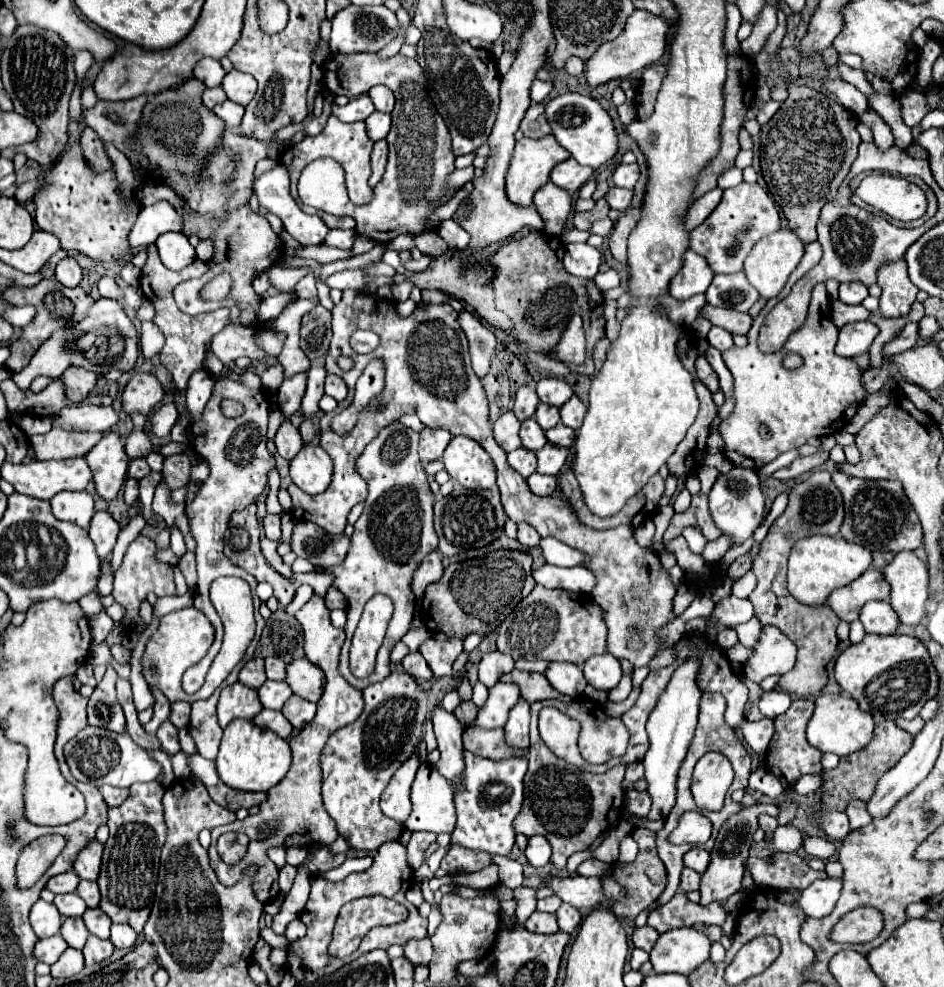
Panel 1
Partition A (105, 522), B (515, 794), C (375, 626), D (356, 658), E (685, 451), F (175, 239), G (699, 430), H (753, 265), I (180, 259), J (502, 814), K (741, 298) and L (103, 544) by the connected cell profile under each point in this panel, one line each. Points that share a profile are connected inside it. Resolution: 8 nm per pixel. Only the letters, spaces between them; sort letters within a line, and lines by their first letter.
A L
B J
C D
E G
F I
H
K

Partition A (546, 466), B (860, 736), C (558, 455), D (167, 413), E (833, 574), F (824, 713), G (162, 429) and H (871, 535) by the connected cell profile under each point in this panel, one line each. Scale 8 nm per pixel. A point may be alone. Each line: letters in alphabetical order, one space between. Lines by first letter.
A C
B F
D G
E
H

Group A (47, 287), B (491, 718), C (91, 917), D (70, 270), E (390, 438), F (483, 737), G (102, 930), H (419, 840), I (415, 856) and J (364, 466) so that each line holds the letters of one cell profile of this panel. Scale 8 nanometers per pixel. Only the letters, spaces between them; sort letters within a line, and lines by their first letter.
A
B
C G
D
E J
F
H I

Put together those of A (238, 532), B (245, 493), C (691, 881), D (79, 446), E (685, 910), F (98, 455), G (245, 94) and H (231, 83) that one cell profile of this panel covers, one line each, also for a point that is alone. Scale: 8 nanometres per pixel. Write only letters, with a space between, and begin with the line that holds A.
A
B
C
D
E
F
G H

